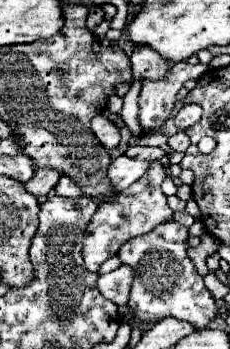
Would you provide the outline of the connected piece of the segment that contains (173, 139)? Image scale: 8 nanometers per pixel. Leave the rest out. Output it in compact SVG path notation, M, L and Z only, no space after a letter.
M178 132L178 134L170 136L168 144L170 144L172 150L186 150L186 148L190 146L190 138L188 138L184 132Z

